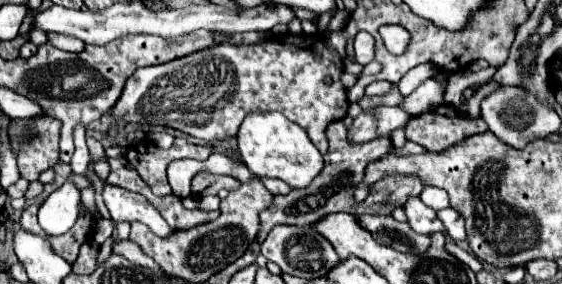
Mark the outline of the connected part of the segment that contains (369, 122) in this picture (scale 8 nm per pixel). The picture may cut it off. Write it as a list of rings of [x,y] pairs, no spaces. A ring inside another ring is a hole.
[[[370,107],[370,109],[364,109],[356,119],[354,119],[354,123],[352,123],[352,127],[348,129],[348,133],[350,133],[350,141],[354,141],[354,143],[366,143],[366,141],[370,141],[370,139],[374,139],[376,137],[376,133],[378,133],[378,125],[376,125],[376,117],[374,117],[374,111],[376,111],[378,107]]]

